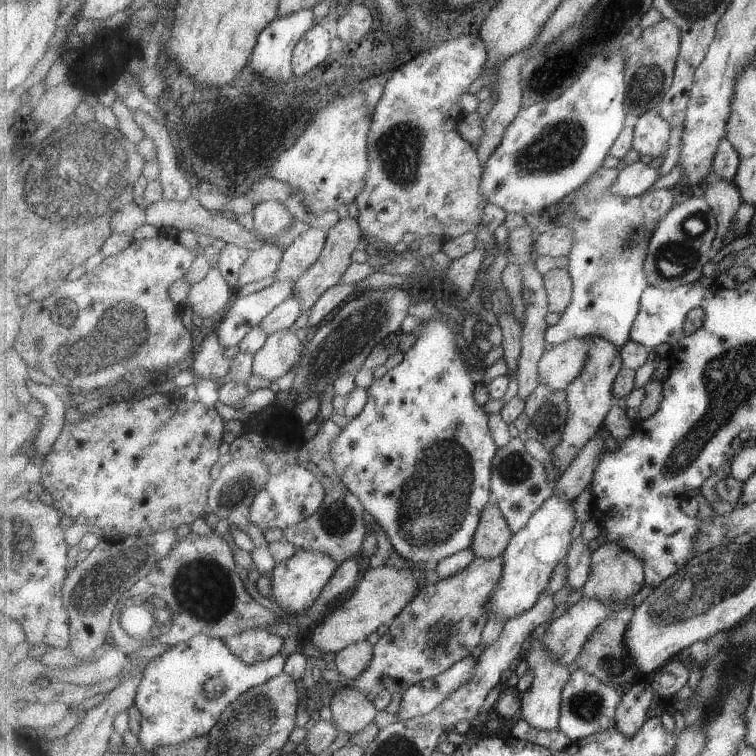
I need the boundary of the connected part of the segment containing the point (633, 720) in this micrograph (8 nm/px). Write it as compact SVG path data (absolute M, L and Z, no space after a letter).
M644 677L624 690L621 702L617 705L616 718L617 728L625 736L635 736L647 722L647 714L655 694L650 679Z

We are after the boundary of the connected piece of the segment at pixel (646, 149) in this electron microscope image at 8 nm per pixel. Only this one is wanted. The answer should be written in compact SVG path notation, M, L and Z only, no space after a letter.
M653 110L643 114L632 125L635 126L634 150L639 154L647 154L651 158L663 155L665 159L672 129L671 124L657 110Z

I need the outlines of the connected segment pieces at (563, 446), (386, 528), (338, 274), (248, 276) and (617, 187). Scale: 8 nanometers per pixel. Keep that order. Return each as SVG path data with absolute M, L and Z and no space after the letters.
M589 336L589 338L593 344L589 348L587 364L585 364L579 378L576 378L566 390L569 416L563 440L555 450L550 452L555 454L554 466L561 474L574 462L583 447L604 428L603 422L605 422L609 410L613 408L616 399L614 395L615 380L618 379L619 373L623 370L620 349L611 340L607 340L603 336Z
M441 314L435 318L429 318L424 322L423 327L415 330L416 341L412 347L403 354L403 360L395 367L389 369L381 378L375 379L368 390L368 401L363 412L357 418L348 419L347 424L341 429L341 434L331 442L331 456L335 460L337 472L343 480L343 484L353 494L357 494L363 503L365 510L371 514L386 536L392 543L393 550L407 561L421 562L436 568L443 559L453 556L458 552L463 552L471 548L474 543L475 533L478 531L479 523L482 519L483 510L493 501L491 493L492 474L495 455L498 454L498 446L493 438L490 427L490 415L485 412L483 405L475 400L475 389L478 381L477 377L469 372L468 364L461 358L459 344L457 344L458 321L453 324L445 320Z
M348 215L341 218L339 224L336 224L331 232L328 232L328 239L319 262L313 264L310 270L301 276L296 282L295 288L293 288L293 296L297 296L301 300L301 312L310 311L323 294L342 281L343 274L353 264L353 253L359 247L364 246L363 238L362 225L358 220Z
M269 242L264 247L252 251L247 263L241 268L237 288L267 278L277 272L284 256L284 250Z
M635 161L620 170L618 179L611 186L611 194L627 198L641 196L659 180L659 177L659 167Z

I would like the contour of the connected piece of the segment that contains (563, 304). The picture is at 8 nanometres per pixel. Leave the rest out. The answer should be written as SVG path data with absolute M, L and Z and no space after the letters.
M555 268L547 271L544 278L549 296L549 312L562 317L574 300L572 276L565 268Z

